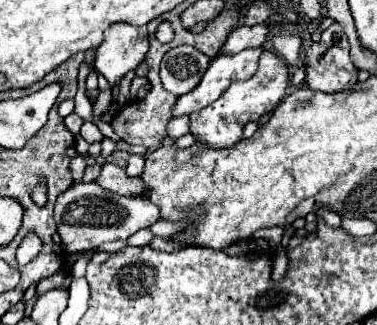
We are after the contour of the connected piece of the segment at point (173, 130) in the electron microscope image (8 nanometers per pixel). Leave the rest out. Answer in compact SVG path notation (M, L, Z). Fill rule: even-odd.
M179 116L179 118L173 118L169 124L167 124L167 136L171 140L177 140L181 138L183 134L189 132L189 118L187 116Z

